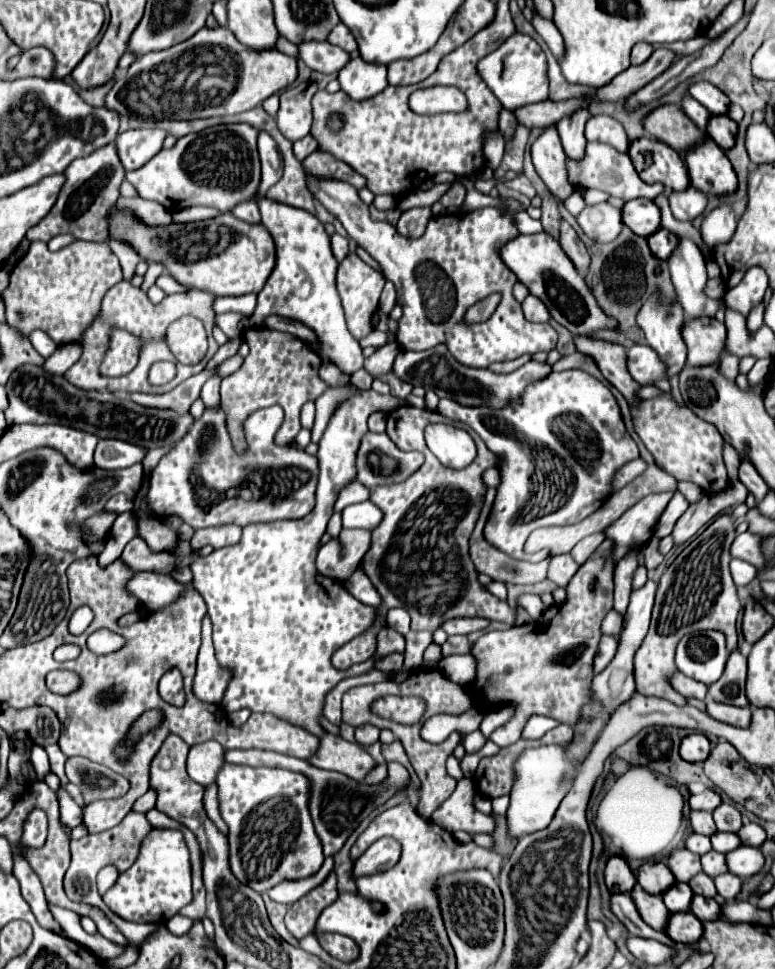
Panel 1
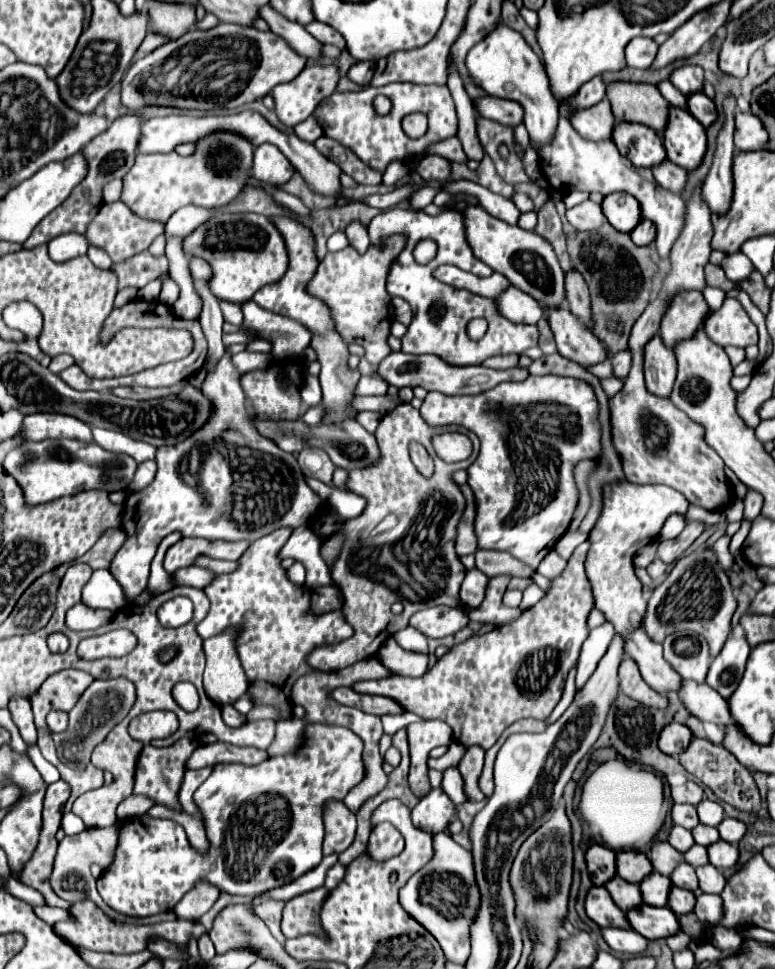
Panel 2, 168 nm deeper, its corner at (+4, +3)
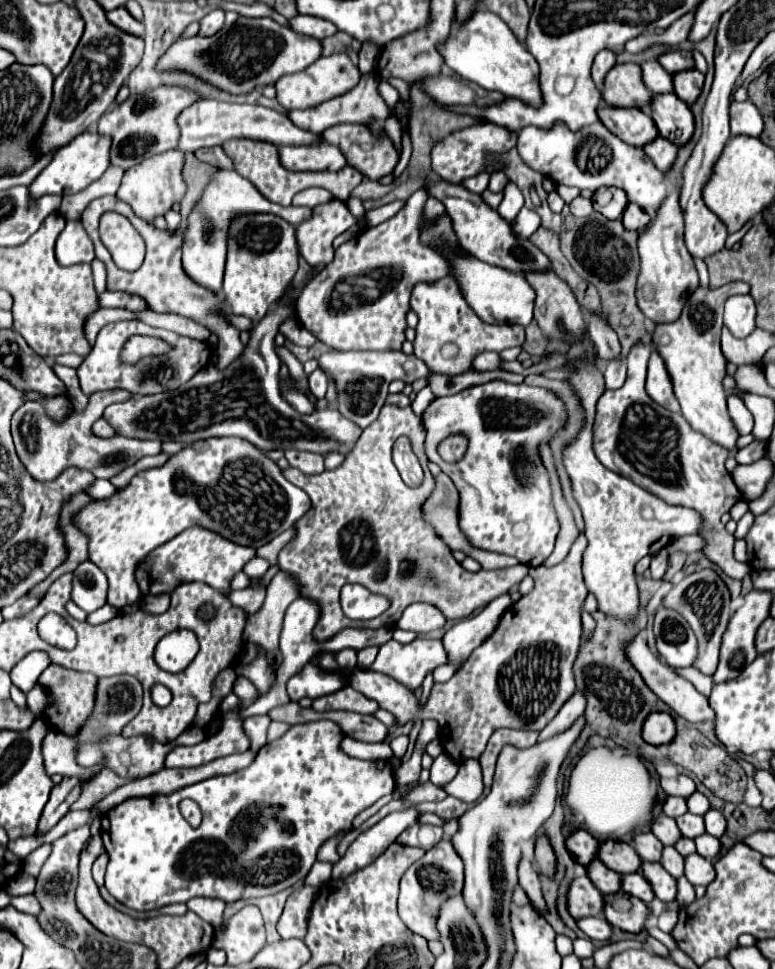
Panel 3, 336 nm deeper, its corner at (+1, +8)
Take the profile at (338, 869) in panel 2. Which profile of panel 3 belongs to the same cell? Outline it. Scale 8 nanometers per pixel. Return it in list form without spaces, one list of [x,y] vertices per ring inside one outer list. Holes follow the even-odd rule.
[[[415,808],[391,812],[373,828],[361,832],[357,840],[347,848],[345,856],[333,866],[333,878],[345,878],[345,874],[355,872],[355,868],[359,870],[371,864],[383,852],[383,848],[391,846],[397,840],[397,836],[407,826],[417,824],[417,816],[419,812]]]

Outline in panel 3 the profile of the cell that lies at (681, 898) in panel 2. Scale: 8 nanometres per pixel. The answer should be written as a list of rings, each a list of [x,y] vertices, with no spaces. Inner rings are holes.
[[[643,862],[639,872],[643,874],[643,878],[647,878],[647,882],[651,884],[651,890],[655,894],[655,898],[659,898],[661,902],[671,902],[675,900],[677,888],[675,888],[675,878],[671,878],[671,874],[667,874],[661,864],[657,862]]]

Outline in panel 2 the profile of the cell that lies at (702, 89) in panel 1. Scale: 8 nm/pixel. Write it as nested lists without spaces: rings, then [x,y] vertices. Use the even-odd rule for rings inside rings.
[[[684,65],[672,73],[670,83],[684,95],[700,93],[704,91],[704,71],[698,65]]]

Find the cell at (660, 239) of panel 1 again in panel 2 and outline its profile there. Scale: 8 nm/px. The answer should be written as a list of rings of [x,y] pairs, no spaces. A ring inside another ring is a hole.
[[[644,219],[630,235],[636,245],[650,245],[656,239],[656,227],[654,223],[648,223],[648,219]]]

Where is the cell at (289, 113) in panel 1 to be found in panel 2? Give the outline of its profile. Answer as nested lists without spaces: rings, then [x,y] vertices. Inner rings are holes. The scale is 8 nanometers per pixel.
[[[310,63],[296,79],[276,85],[272,89],[278,119],[286,127],[296,127],[298,123],[312,115],[320,99],[326,99],[328,95],[334,93],[336,83],[338,83],[336,65]]]

